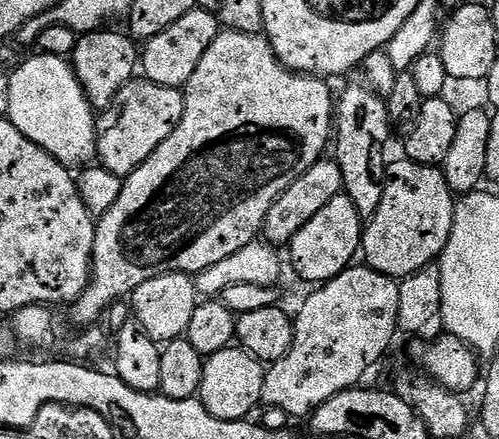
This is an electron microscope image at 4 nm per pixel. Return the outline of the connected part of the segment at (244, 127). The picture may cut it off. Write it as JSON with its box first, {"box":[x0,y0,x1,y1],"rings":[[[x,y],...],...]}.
{"box":[72,30,336,326],"rings":[[[229,30],[219,31],[216,42],[212,42],[212,46],[208,46],[208,50],[204,53],[204,58],[200,58],[200,66],[196,66],[196,74],[192,74],[192,78],[186,83],[184,118],[180,118],[180,126],[176,126],[176,130],[172,130],[172,134],[168,134],[168,138],[164,138],[164,142],[156,146],[154,153],[131,176],[123,179],[120,198],[116,198],[116,206],[112,206],[112,210],[108,210],[108,214],[104,214],[97,221],[94,229],[94,262],[90,285],[86,287],[82,297],[72,305],[74,320],[78,326],[90,326],[98,322],[102,311],[109,304],[114,304],[125,296],[126,299],[133,297],[136,286],[144,286],[148,278],[156,278],[160,274],[169,272],[187,274],[203,272],[208,266],[216,266],[216,262],[224,262],[224,258],[236,254],[236,250],[259,239],[260,233],[266,226],[268,210],[272,210],[276,198],[280,198],[280,194],[284,194],[284,190],[288,190],[288,186],[292,186],[296,178],[300,178],[310,167],[323,159],[325,152],[322,151],[325,150],[329,140],[331,143],[332,125],[336,120],[336,100],[333,95],[330,97],[330,88],[326,84],[329,83],[325,79],[292,72],[284,67],[276,58],[265,35],[249,36]]]}

